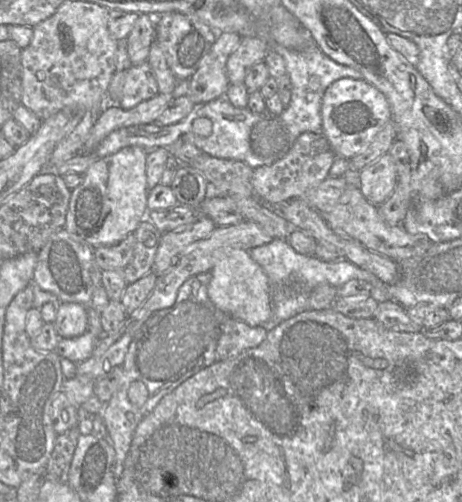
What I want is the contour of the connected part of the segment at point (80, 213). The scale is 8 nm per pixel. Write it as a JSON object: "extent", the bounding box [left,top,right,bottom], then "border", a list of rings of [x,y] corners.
{"extent":[64,147,149,247],"border":[[[124,147],[115,154],[98,158],[82,175],[82,182],[71,190],[64,229],[76,241],[90,247],[116,245],[133,234],[146,218],[149,188],[146,181],[146,153],[141,147]]]}

